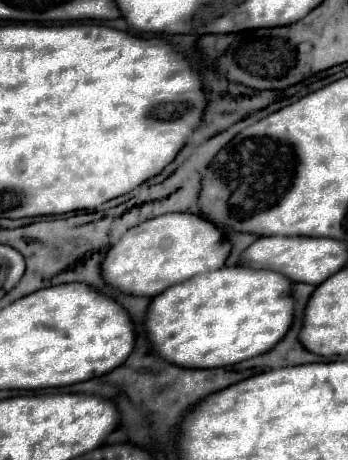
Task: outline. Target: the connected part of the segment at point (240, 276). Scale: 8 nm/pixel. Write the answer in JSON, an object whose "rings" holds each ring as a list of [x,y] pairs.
{"rings":[[[246,267],[202,273],[150,301],[144,319],[148,341],[158,357],[188,369],[226,367],[262,355],[286,335],[292,323],[290,285],[290,279],[280,273]]]}

